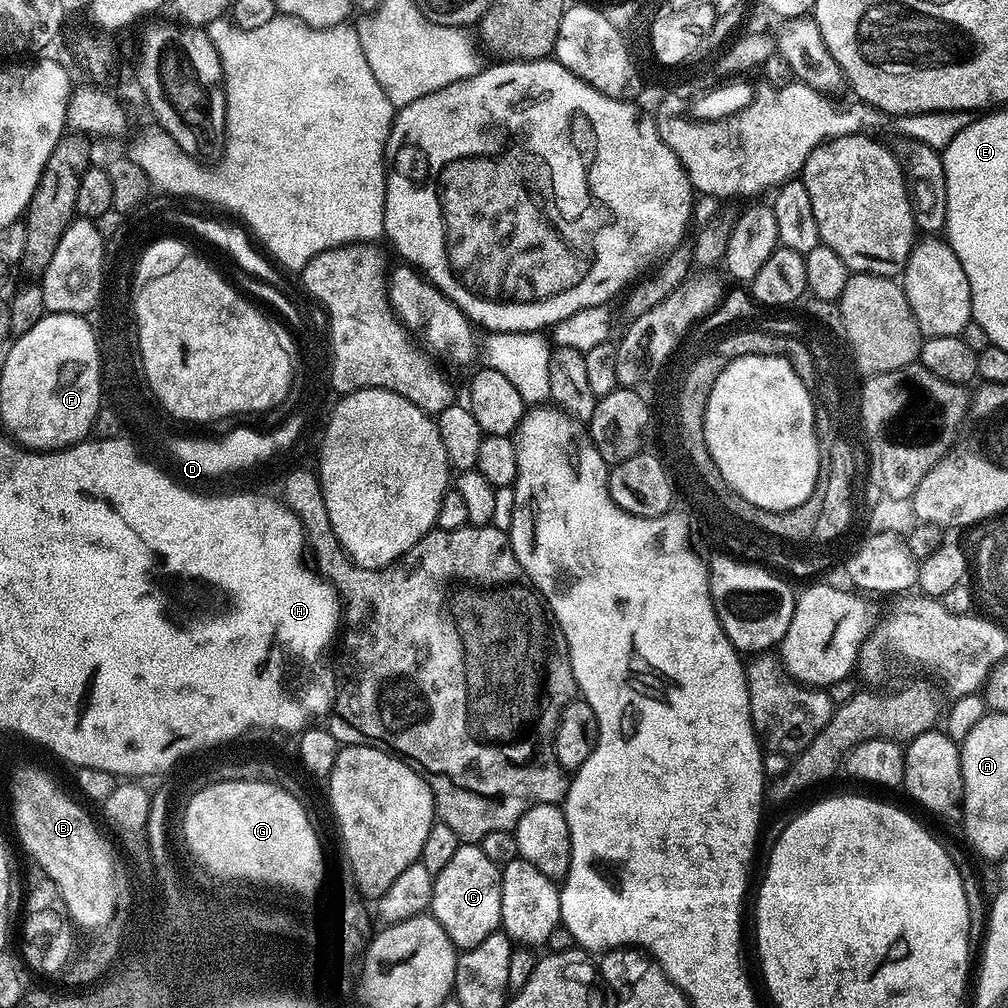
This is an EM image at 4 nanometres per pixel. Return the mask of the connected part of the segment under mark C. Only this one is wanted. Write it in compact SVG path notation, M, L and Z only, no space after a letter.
M461 843L458 854L450 858L441 872L435 873L432 881L430 914L446 930L457 949L463 950L486 942L490 934L501 927L502 914L501 865L490 862L479 843Z

